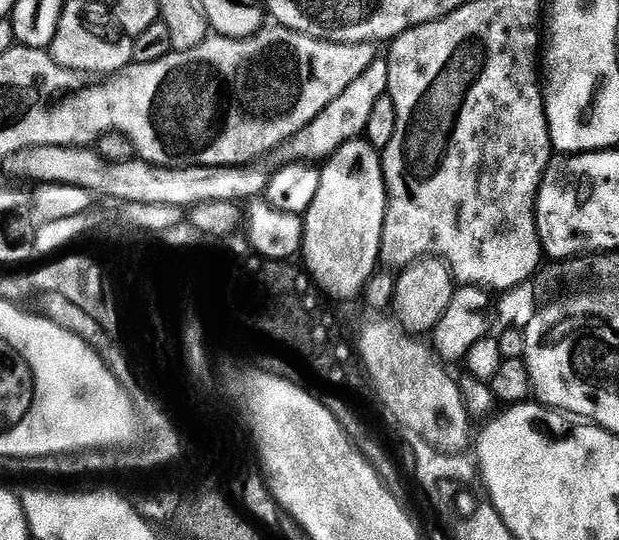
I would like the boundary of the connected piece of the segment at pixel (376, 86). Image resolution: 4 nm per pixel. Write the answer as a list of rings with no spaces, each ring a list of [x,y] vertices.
[[[378,57],[369,68],[355,79],[341,95],[332,101],[308,126],[302,128],[287,144],[289,150],[298,159],[329,158],[343,144],[359,138],[367,127],[372,109],[380,96],[387,94],[388,67],[384,57]]]

